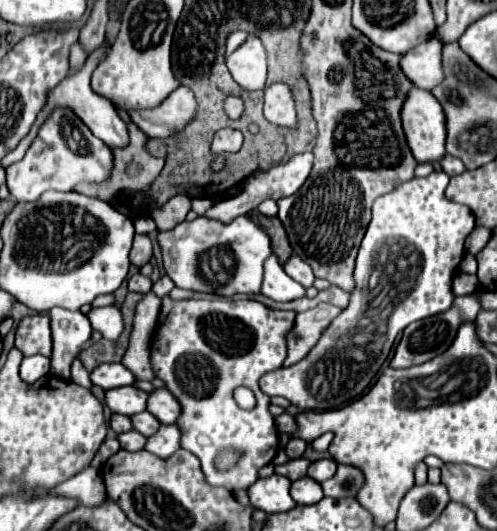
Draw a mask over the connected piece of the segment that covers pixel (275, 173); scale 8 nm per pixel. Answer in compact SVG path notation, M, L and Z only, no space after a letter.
M301 153L301 155L295 155L291 157L285 165L279 165L279 167L273 167L269 169L267 173L255 173L247 179L247 185L244 186L243 191L235 197L229 197L229 199L223 199L219 203L215 203L207 213L205 217L211 217L211 219L217 219L217 221L233 221L235 217L239 215L245 215L253 209L257 209L259 203L263 203L265 199L281 199L281 197L289 197L293 193L297 193L301 189L301 185L307 181L309 173L313 169L313 153Z

